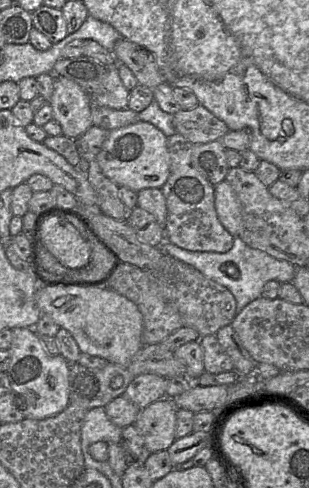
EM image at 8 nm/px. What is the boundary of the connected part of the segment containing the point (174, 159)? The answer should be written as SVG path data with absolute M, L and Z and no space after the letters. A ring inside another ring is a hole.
M179 133L167 139L170 174L161 188L167 206L165 240L189 251L225 253L232 248L234 237L223 227L217 217L215 186L192 165L194 146Z

